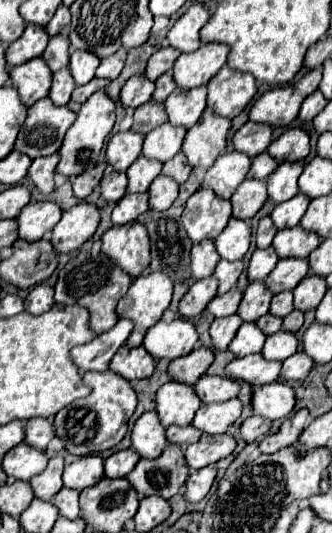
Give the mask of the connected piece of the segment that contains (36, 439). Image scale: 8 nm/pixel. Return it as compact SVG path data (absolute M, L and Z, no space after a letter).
M36 418L36 420L28 420L26 422L26 436L24 442L30 444L32 448L40 448L46 450L48 442L54 438L54 428L48 420L44 418Z

